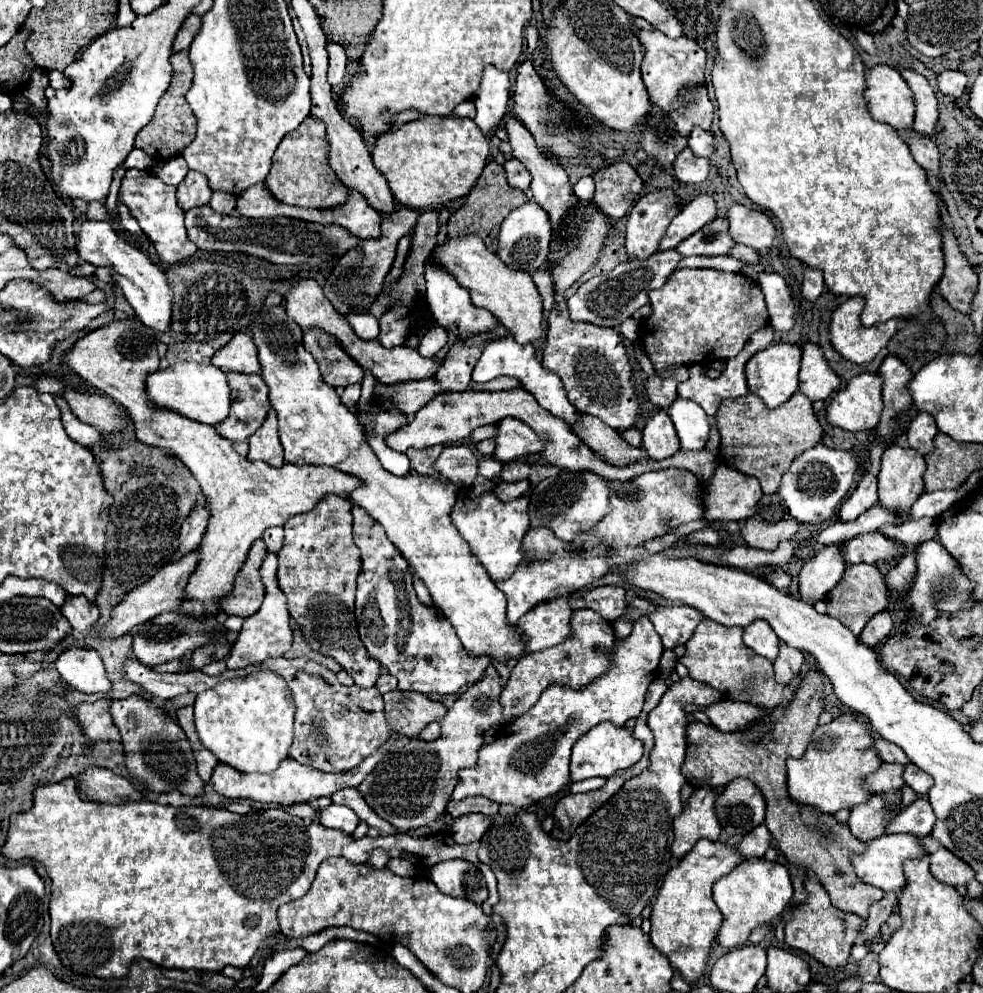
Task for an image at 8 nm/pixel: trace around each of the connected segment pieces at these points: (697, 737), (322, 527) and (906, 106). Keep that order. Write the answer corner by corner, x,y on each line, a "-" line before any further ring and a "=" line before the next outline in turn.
812,670
802,680
792,702
776,710
770,710
770,714
764,716
760,722
754,722
746,730
746,734
720,732
714,726
692,722
688,726
686,780
694,788
702,784
722,788
730,784
734,778
748,778
754,784
758,784
766,798
766,826
776,838
776,844
780,852
786,856
786,860
796,868
806,866
808,872
818,876
820,884
826,888
826,892
832,898
832,904
838,910
868,918
870,904
884,898
884,892
876,886
860,882
850,864
850,854
862,854
866,850
866,844
850,832
848,824
838,822
832,814
824,814
812,806
798,804
788,796
786,760
790,756
802,758
810,742
810,736
818,726
818,716
822,710
822,676
820,672
=
334,494
324,496
314,510
284,524
286,540
278,552
278,584
288,598
290,616
302,630
306,644
332,656
360,688
370,688
380,676
380,662
370,658
356,630
354,592
362,568
360,550
352,540
352,504
=
876,66
866,72
866,100
874,120
896,130
912,130
914,124
914,94
900,72
892,66

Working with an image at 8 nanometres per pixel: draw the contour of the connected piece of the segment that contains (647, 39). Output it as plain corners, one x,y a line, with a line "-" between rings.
638,30
636,36
644,46
642,80
648,88
650,100
656,106
660,106
666,116
670,116
680,136
688,138
694,126
700,126
702,130
710,130
714,106
708,100
708,92
704,86
706,52
686,36
670,40
658,30

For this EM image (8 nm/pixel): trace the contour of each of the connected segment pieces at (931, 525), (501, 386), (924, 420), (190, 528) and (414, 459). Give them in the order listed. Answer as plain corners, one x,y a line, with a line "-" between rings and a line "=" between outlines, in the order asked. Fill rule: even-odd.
920,518
920,520
904,522
900,526
886,524
880,530
884,532
884,536
888,536
892,540
898,540
898,542
908,544
908,546
920,546
922,542
936,538
936,520
=
496,378
492,382
486,382
486,384
470,384
470,388
478,388
478,390
510,390
514,386
520,386
520,382
516,378
=
924,412
916,414
916,418
910,422
906,432
908,444
924,456
932,450
932,440
936,434
938,434
938,428
934,418
930,418
930,414
924,414
=
200,502
192,508
192,512
188,514
188,518
184,520
182,530
180,530
180,548
178,548
176,558
192,552
200,544
200,540
206,532
206,526
208,526
208,518
210,518
210,510
208,510
206,502
=
430,446
430,448
424,448
424,450
410,448
410,450
406,452
406,456
410,458
410,468
416,470
418,474
440,478
440,474
432,468
432,462
436,460
436,456
438,456
440,452
442,452
442,446

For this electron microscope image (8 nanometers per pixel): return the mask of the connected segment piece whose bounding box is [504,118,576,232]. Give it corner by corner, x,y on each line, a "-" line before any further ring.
510,118
506,120
506,132
510,136
510,146
512,146
512,154
514,158
518,158
532,174
532,192
534,192
534,202
538,202
548,214
550,214
550,220
552,220
552,226
554,230
558,232
558,228
566,222
566,216
568,216
568,210
574,206
576,202
576,196
574,196
574,190
572,190
572,184
568,180
568,174
564,170
562,164
558,164
556,160
552,160
548,154
542,154
538,150
538,144
534,140
534,136
530,134
530,130
526,130
522,126
520,120
516,118

